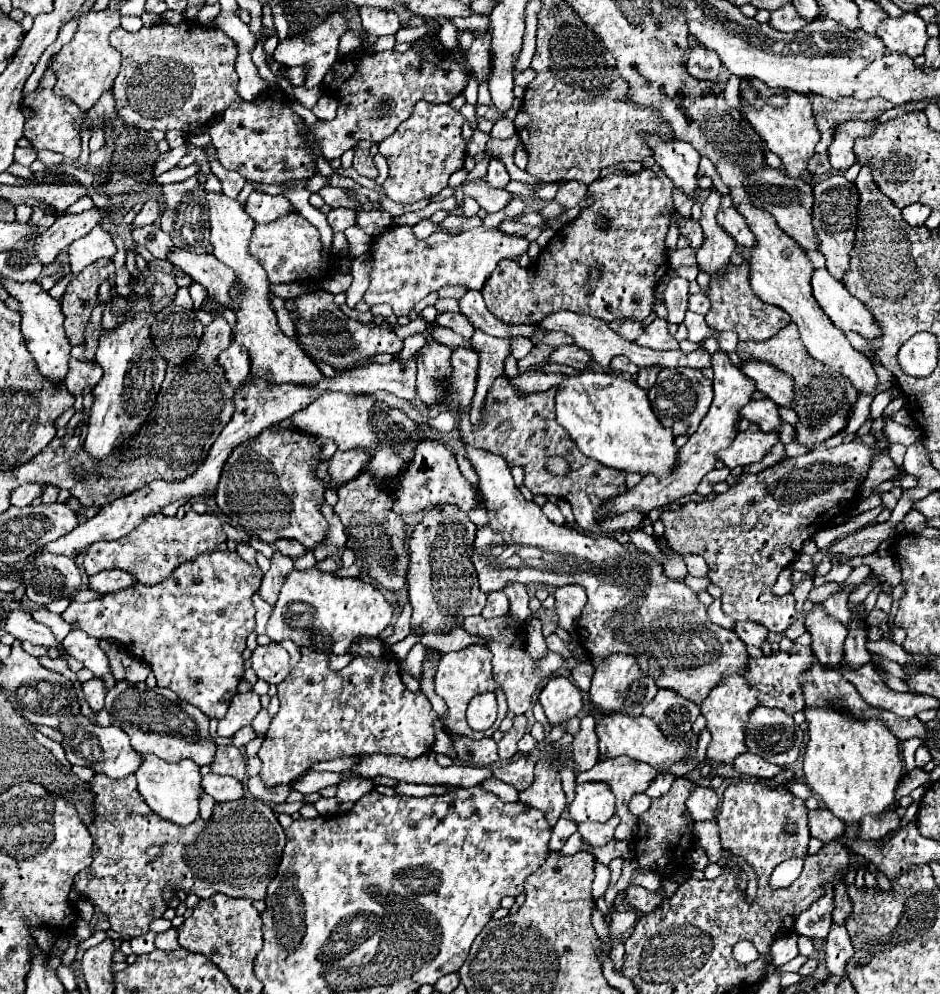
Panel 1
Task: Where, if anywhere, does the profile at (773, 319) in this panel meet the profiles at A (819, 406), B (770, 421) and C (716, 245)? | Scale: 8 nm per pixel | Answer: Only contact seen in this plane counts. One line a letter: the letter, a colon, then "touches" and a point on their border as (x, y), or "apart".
A: touches (765, 339)
B: apart
C: touches (725, 273)

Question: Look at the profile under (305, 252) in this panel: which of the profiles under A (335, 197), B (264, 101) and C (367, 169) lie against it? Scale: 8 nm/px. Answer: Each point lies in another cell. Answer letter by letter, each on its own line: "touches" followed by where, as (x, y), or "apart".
A: apart
B: touches (318, 233)
C: apart

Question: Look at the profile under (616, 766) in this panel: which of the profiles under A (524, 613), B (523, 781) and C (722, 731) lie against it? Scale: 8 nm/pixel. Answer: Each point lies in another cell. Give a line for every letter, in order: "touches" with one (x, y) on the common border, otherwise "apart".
A: apart
B: apart
C: apart

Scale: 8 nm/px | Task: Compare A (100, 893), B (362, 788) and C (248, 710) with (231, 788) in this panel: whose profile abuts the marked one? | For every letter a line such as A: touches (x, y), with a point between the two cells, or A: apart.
A: touches (230, 800)
B: apart
C: apart

